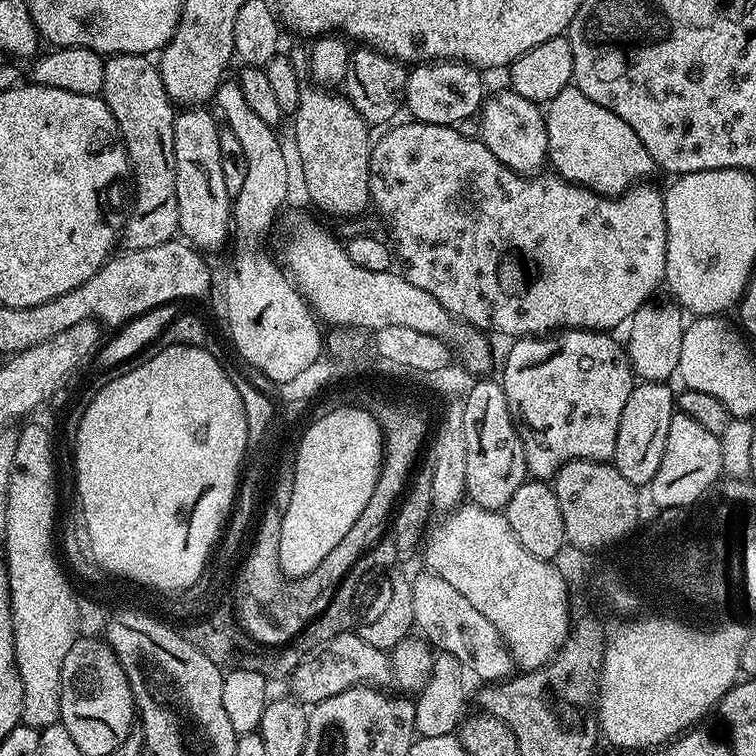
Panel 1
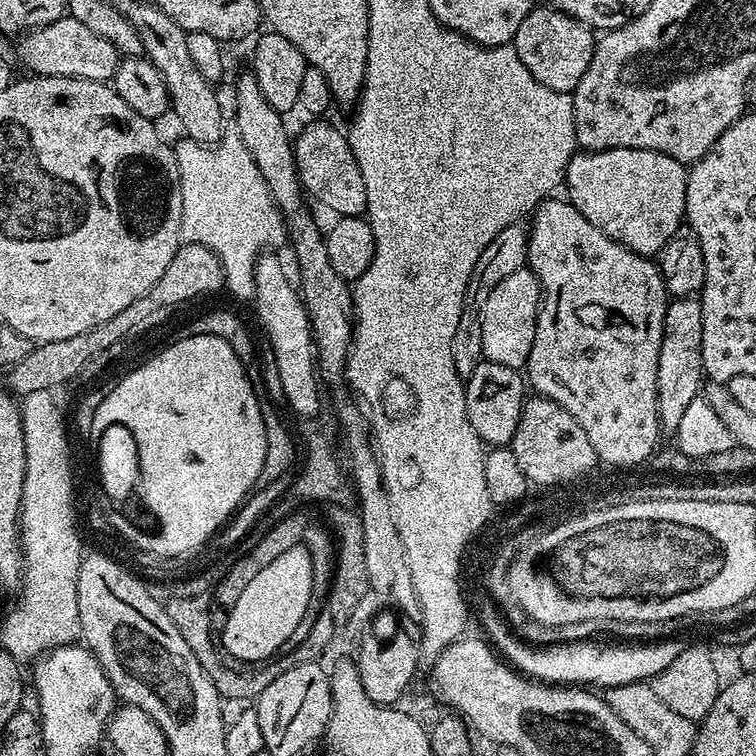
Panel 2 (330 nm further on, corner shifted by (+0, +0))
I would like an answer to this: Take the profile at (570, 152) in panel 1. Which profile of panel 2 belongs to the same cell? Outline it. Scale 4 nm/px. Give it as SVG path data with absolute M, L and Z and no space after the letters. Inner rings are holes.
M611 148L601 152L580 150L570 158L564 171L567 199L580 211L582 218L586 218L586 222L594 222L602 234L614 238L622 246L649 258L655 257L665 242L682 227L687 181L685 165L661 152L641 148Z

